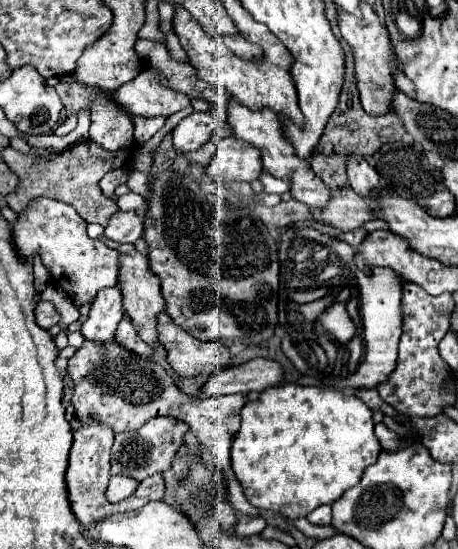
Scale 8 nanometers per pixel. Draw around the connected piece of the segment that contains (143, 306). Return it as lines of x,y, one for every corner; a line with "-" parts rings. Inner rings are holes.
101,237
102,241
110,248
120,251
120,285
122,285
122,295
124,295
124,311
132,319
138,335
142,337
144,343
148,345
158,345
162,347
158,339
158,313
164,311
164,297
160,293
160,279
156,279
156,273
148,269
148,259
134,249
133,244
118,244
108,238

